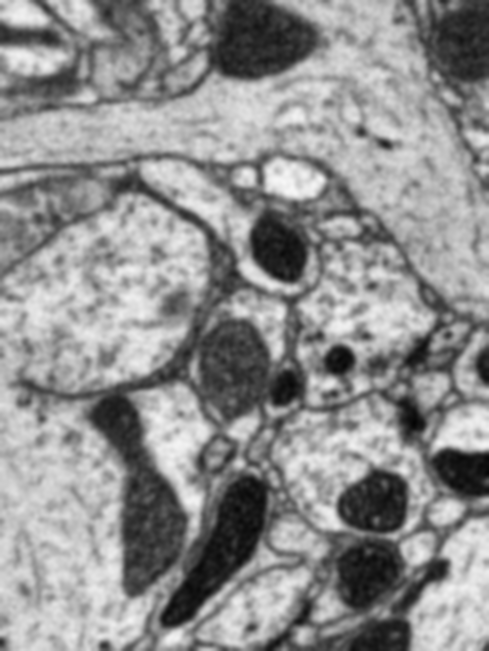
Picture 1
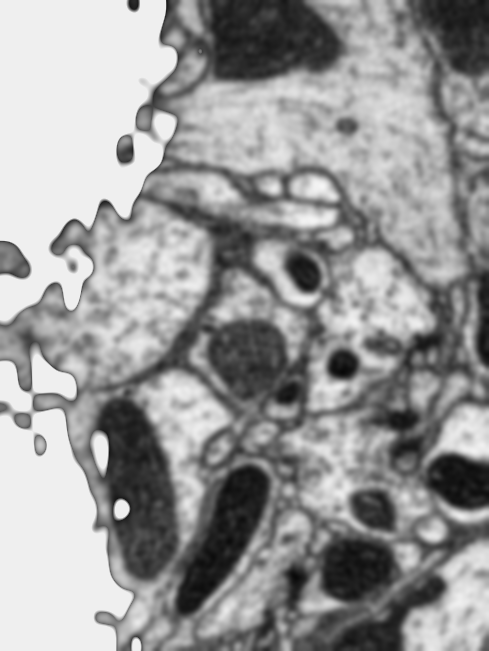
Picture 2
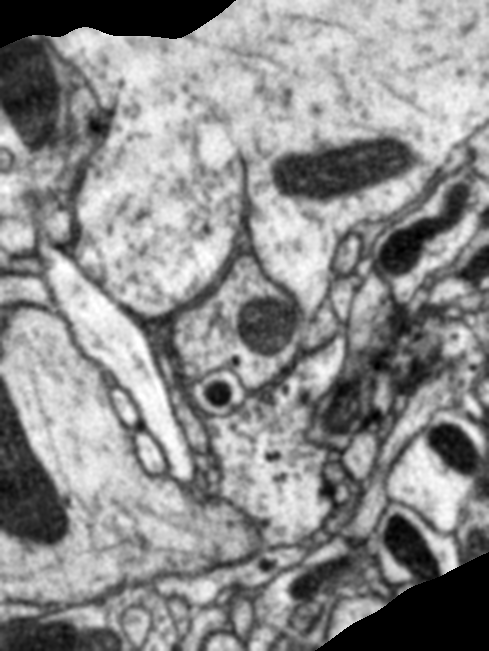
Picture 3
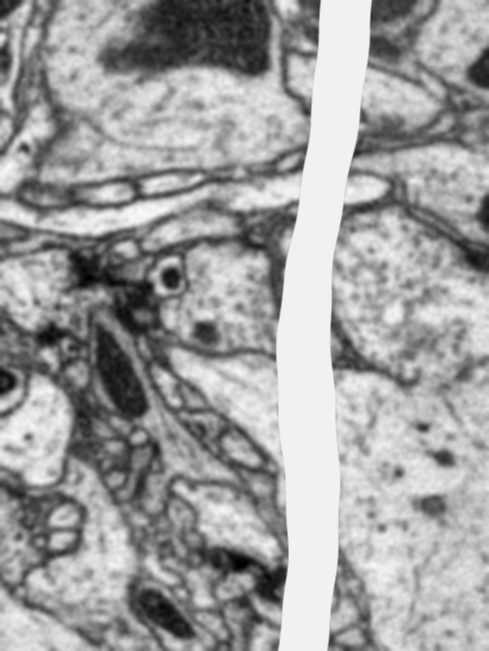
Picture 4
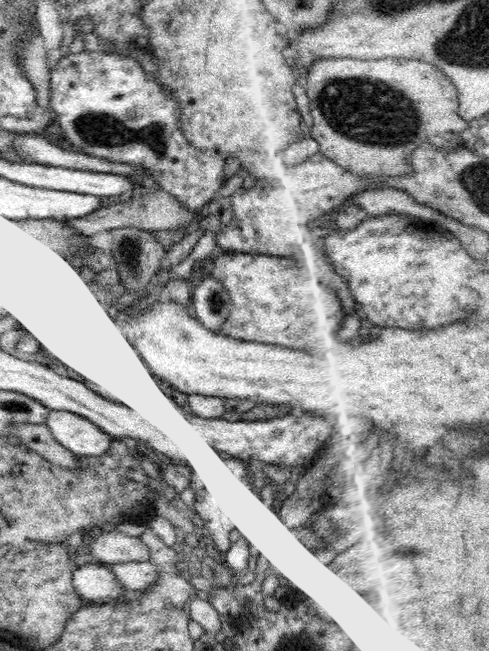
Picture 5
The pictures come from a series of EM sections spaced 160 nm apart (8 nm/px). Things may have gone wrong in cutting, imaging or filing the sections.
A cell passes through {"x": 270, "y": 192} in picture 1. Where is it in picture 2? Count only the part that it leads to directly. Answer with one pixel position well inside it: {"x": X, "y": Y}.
{"x": 314, "y": 186}

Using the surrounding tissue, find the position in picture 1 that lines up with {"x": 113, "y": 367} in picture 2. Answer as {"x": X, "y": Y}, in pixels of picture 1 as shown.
{"x": 108, "y": 366}

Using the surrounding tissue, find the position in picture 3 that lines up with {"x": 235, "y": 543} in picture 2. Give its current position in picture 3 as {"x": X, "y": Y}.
{"x": 448, "y": 230}

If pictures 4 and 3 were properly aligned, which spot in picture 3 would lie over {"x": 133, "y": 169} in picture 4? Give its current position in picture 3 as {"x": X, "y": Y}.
{"x": 135, "y": 463}

